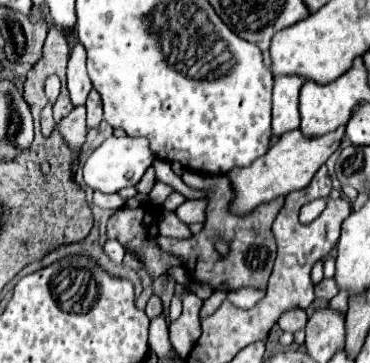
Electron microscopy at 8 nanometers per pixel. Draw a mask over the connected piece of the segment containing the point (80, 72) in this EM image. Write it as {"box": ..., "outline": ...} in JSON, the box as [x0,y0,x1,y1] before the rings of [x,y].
{"box":[68,42,92,106],"outline":[[[76,42],[68,60],[68,92],[70,92],[72,104],[84,106],[90,90],[92,90],[92,82],[86,72],[86,54],[82,44]]]}

